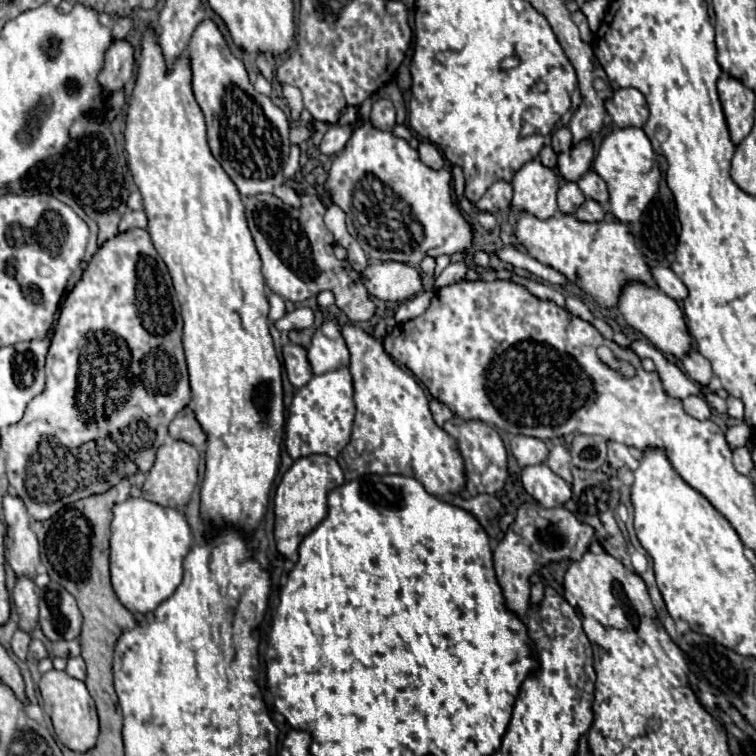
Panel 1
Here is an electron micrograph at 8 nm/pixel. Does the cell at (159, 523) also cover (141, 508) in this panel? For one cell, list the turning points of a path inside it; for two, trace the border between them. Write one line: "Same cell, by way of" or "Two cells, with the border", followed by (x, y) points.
Same cell, by way of (149, 518)

